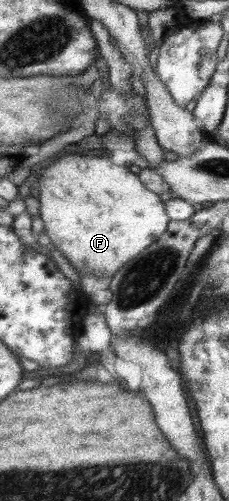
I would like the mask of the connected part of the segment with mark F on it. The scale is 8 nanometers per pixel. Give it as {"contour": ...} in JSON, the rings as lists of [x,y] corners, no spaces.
{"contour":[[[65,155],[61,161],[51,163],[41,171],[35,185],[39,191],[38,216],[43,221],[45,235],[78,275],[94,273],[100,277],[112,277],[127,261],[157,241],[167,228],[169,220],[158,195],[147,191],[127,165],[113,165],[105,157]]]}

